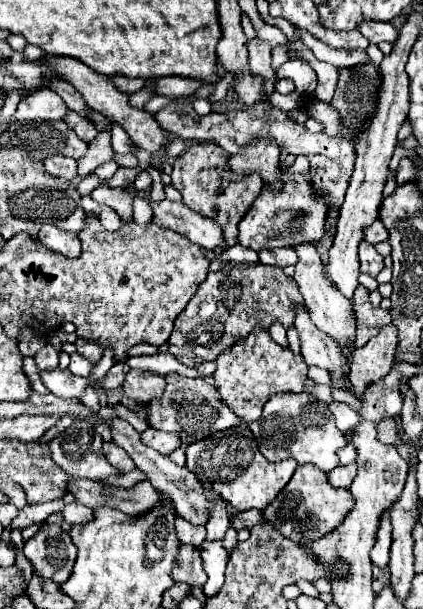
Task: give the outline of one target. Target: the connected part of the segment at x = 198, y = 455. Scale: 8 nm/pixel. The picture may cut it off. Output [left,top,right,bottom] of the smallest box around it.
[186,425,298,511]

